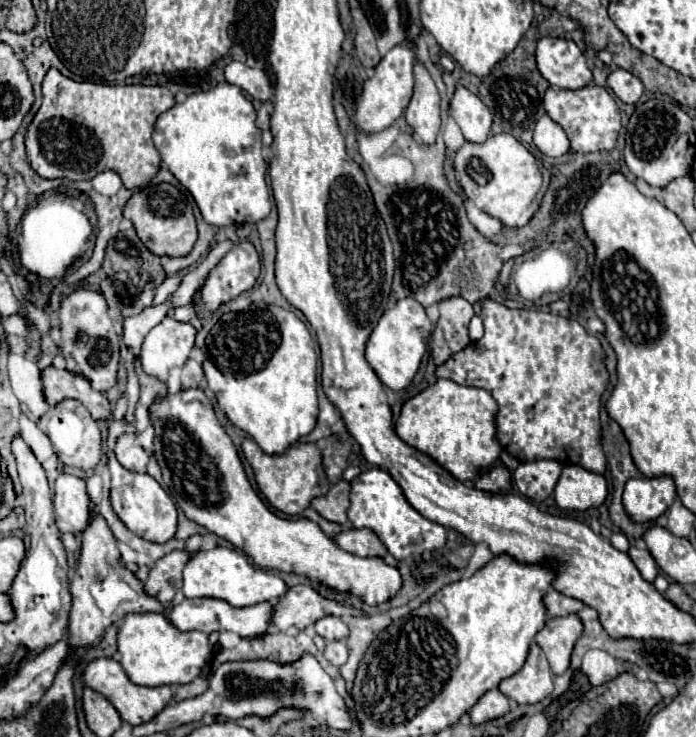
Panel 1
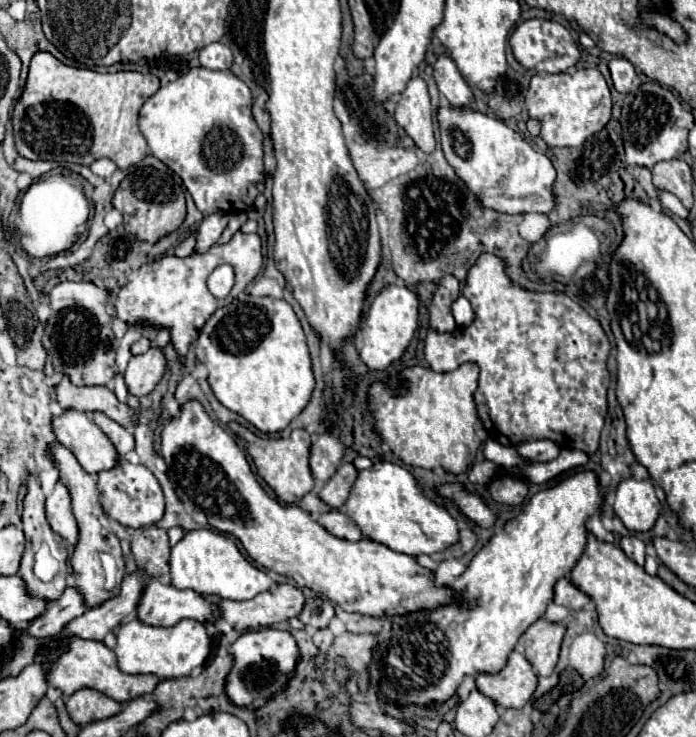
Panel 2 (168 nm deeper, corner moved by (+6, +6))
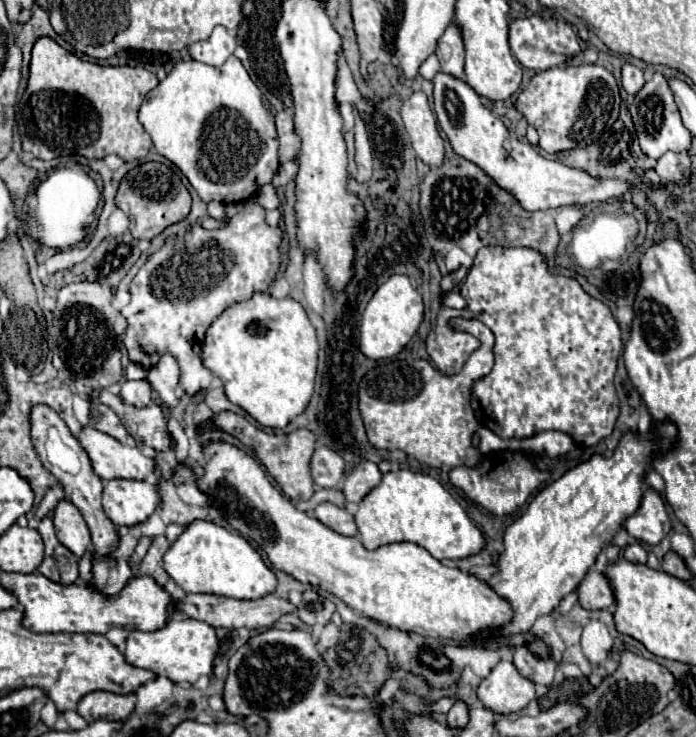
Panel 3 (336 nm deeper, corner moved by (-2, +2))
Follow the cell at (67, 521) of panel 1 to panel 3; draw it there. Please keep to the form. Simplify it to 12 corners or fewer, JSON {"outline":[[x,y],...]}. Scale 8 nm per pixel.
{"outline":[[63,499],[53,511],[57,539],[83,557],[91,543],[79,509]]}

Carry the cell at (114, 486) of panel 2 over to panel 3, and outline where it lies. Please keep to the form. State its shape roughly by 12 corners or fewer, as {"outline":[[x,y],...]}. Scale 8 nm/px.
{"outline":[[105,481],[115,525],[143,523],[159,507],[147,481]]}

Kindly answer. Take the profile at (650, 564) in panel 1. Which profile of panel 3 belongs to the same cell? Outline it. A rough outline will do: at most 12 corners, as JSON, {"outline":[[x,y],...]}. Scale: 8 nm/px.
{"outline":[[641,545],[625,547],[623,557],[631,563],[645,563],[647,551]]}

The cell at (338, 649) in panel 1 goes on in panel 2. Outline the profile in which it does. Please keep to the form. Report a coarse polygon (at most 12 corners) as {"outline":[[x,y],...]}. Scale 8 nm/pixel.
{"outline":[[329,629],[313,633],[313,643],[321,653],[333,645],[333,633]]}

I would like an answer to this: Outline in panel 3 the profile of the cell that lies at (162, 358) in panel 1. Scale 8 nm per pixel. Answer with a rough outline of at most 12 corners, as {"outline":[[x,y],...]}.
{"outline":[[125,381],[119,397],[133,407],[151,403],[147,381]]}

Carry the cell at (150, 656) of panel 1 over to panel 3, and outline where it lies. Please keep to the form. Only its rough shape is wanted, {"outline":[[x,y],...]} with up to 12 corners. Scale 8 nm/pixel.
{"outline":[[197,619],[129,631],[127,663],[173,683],[213,673],[216,631]]}

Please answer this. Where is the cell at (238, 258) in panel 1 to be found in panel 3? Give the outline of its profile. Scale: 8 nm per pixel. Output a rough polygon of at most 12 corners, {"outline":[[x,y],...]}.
{"outline":[[255,201],[169,237],[129,285],[129,361],[169,353],[189,397],[201,343],[269,289],[283,231]]}

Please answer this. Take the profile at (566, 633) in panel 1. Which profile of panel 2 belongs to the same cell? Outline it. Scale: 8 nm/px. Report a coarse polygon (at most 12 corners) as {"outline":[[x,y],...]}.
{"outline":[[535,621],[519,639],[539,675],[551,675],[565,627]]}

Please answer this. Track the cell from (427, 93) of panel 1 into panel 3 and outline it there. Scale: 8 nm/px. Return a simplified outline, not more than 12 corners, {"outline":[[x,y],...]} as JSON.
{"outline":[[415,91],[401,117],[417,157],[429,167],[445,147],[427,95]]}

